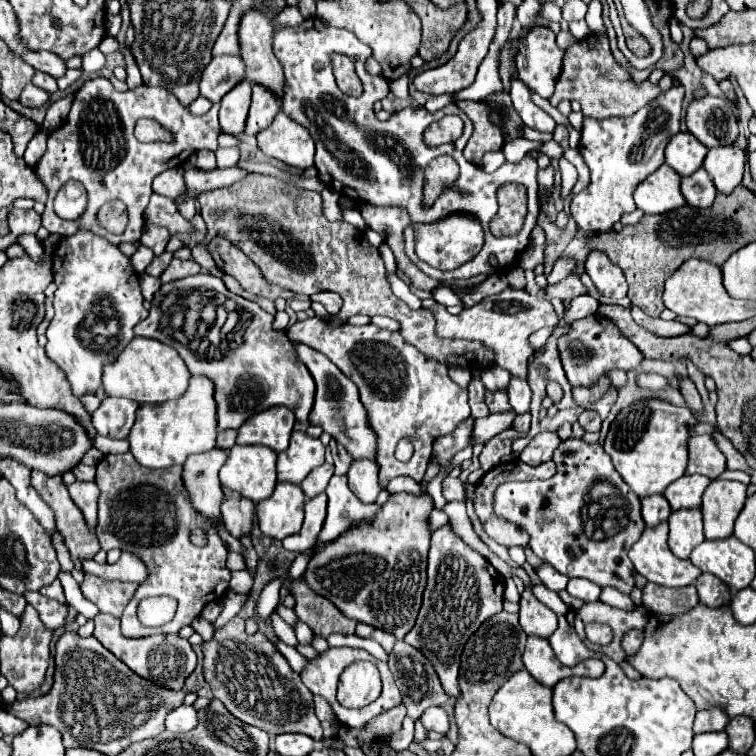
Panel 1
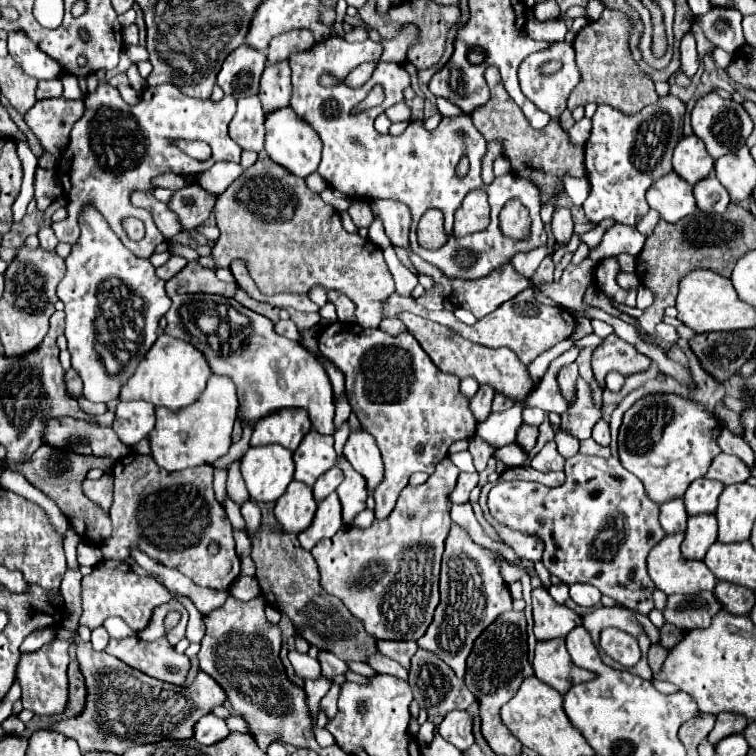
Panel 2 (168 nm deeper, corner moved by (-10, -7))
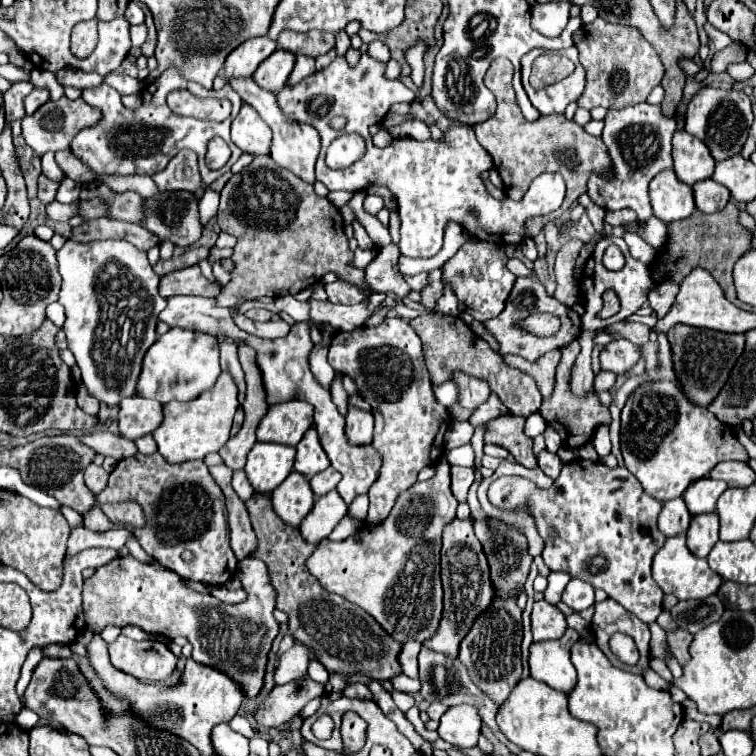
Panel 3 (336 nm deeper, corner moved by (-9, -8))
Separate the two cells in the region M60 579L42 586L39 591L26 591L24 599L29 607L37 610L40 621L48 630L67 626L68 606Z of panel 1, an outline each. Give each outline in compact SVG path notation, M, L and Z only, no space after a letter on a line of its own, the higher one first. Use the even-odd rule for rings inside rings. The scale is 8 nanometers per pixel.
M56 579L52 584L49 584L47 586L42 586L38 592L40 592L42 595L50 598L51 600L56 600L57 602L60 602L61 604L66 603L65 594L64 594L64 588L62 588L60 579Z
M26 591L24 599L29 607L37 610L40 621L48 630L58 630L67 626L68 606L42 595L38 591Z

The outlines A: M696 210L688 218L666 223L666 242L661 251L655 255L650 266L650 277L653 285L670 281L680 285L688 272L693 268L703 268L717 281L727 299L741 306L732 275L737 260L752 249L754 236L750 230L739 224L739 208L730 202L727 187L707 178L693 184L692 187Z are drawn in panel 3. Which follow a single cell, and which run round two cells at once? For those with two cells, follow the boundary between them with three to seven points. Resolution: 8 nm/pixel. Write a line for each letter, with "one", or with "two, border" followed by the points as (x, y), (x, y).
A: two, border (729, 200), (723, 209), (711, 213), (705, 213), (696, 209)

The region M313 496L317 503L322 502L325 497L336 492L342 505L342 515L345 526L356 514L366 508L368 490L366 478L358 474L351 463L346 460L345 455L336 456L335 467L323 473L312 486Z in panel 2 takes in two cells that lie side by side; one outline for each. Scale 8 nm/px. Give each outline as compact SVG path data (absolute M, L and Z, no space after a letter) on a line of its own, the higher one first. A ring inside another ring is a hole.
M345 455L336 456L336 464L344 473L344 479L336 488L336 493L342 505L342 515L345 526L349 526L350 521L355 518L356 514L366 508L366 499L368 499L368 490L366 478L358 474L351 463L346 460Z
M337 466L323 473L312 486L315 501L320 503L325 497L336 492L336 488L339 487L343 479L344 473Z

